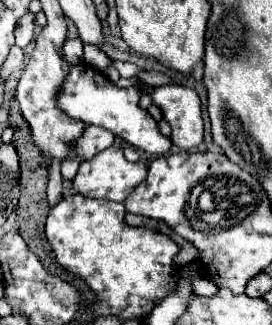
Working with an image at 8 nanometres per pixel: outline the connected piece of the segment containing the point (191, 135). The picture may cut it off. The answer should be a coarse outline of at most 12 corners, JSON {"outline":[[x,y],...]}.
{"outline":[[180,85],[144,87],[172,127],[172,143],[202,143],[200,97]]}

